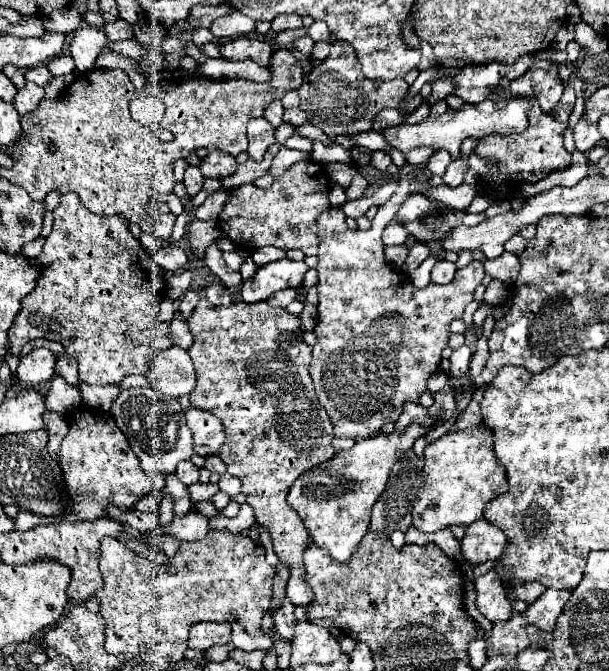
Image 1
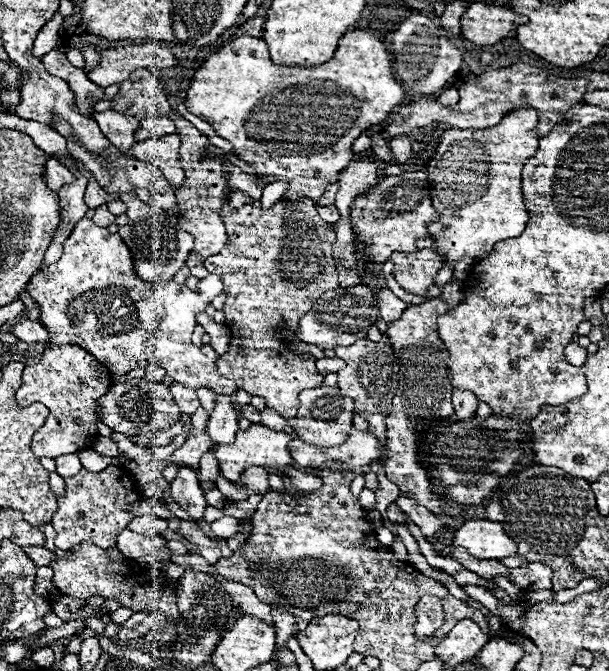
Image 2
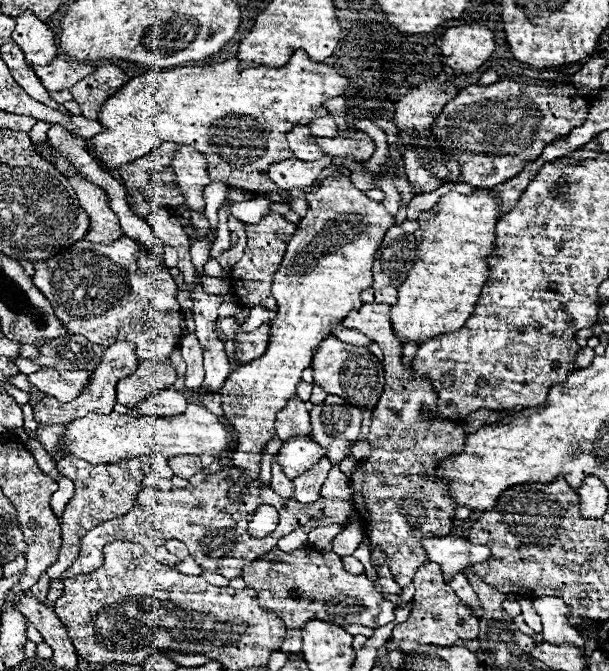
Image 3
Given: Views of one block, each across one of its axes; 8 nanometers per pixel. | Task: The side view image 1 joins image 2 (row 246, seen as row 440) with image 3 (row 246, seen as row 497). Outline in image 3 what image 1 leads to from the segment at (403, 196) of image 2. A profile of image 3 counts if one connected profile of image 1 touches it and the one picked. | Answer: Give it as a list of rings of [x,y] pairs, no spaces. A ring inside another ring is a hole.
[[[328,176],[318,190],[306,194],[306,200],[308,212],[298,222],[272,280],[278,310],[270,322],[270,346],[260,358],[232,372],[220,390],[224,418],[238,438],[232,464],[246,472],[246,478],[240,478],[242,486],[258,478],[262,450],[276,434],[276,412],[294,396],[302,370],[312,364],[318,344],[330,336],[334,322],[362,306],[360,292],[374,280],[372,264],[376,250],[386,230],[396,224],[396,218],[386,212],[384,204],[370,200],[354,188],[348,176]]]

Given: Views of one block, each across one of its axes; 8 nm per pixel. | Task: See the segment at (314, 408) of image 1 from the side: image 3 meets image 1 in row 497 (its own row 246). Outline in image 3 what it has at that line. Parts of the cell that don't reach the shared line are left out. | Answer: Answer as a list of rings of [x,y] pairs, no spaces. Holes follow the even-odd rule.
[[[270,212],[266,214],[260,224],[246,224],[246,250],[244,256],[240,258],[240,262],[230,270],[230,286],[232,286],[232,294],[236,296],[236,300],[248,308],[254,306],[264,306],[266,310],[276,310],[276,300],[270,294],[270,284],[272,284],[272,276],[278,270],[278,264],[282,262],[286,244],[290,240],[290,236],[296,232],[296,224],[288,222],[282,214]]]

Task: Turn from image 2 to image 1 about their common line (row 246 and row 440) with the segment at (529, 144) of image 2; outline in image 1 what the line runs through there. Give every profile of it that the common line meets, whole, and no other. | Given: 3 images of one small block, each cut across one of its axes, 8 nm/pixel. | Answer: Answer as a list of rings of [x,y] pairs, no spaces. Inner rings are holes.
[[[486,426],[450,432],[424,450],[424,484],[412,508],[414,526],[420,532],[436,532],[452,524],[470,526],[484,514],[484,506],[498,494],[508,492],[506,472],[494,456],[494,436]]]

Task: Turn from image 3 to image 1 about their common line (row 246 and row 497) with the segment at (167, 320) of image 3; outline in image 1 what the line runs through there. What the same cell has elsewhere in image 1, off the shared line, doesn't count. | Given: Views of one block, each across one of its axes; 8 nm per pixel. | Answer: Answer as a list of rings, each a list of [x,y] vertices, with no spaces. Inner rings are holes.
[[[78,408],[68,416],[68,436],[62,442],[62,448],[58,452],[58,464],[62,468],[62,478],[66,486],[66,494],[70,498],[68,510],[60,518],[46,518],[38,516],[30,510],[22,510],[14,522],[18,530],[30,530],[44,524],[54,524],[58,520],[68,522],[82,522],[82,520],[98,520],[106,518],[106,506],[116,506],[122,510],[134,508],[138,496],[144,496],[146,492],[162,490],[164,488],[164,476],[158,472],[142,472],[138,458],[128,446],[126,436],[116,426],[114,418],[102,410],[88,410]]]

